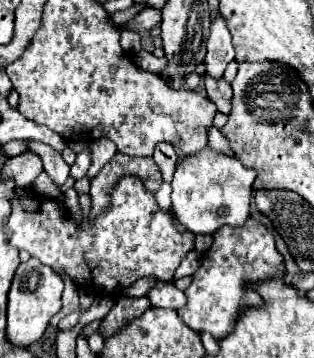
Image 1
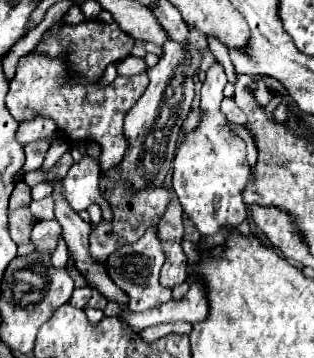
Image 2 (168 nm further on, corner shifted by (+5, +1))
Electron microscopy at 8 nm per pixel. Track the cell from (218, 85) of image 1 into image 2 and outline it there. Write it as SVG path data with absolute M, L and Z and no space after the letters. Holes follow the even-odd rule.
M223 98L223 102L221 102L221 112L223 112L223 116L225 116L229 122L239 124L239 126L245 124L245 114L237 108L237 104L235 104L233 98Z

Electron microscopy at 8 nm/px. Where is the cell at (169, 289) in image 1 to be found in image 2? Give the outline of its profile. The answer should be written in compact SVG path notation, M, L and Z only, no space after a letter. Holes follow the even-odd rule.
M149 226L137 242L121 246L107 258L109 276L123 292L127 292L129 308L133 312L143 312L143 310L155 308L173 298L173 290L159 284L159 270L161 270L163 262L165 262L165 256L159 246L159 240L157 240L157 230L153 226Z

